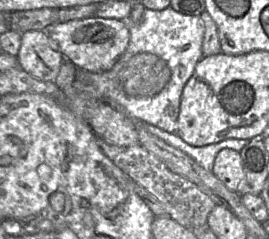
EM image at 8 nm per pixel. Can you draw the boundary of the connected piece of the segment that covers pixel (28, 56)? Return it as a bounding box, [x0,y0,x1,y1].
[17,30,66,82]

